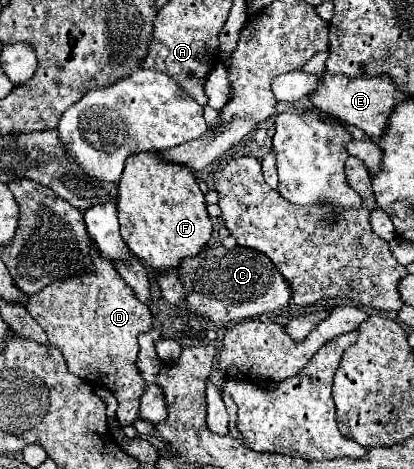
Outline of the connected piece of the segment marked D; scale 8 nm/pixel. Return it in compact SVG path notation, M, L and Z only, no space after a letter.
M95 244L89 248L93 272L51 282L41 292L31 294L27 312L45 330L49 342L63 352L71 374L93 386L103 386L117 396L117 420L121 426L131 426L139 416L139 398L145 386L145 380L135 366L139 356L137 336L149 332L153 320L149 308L123 282L111 260L101 258Z

